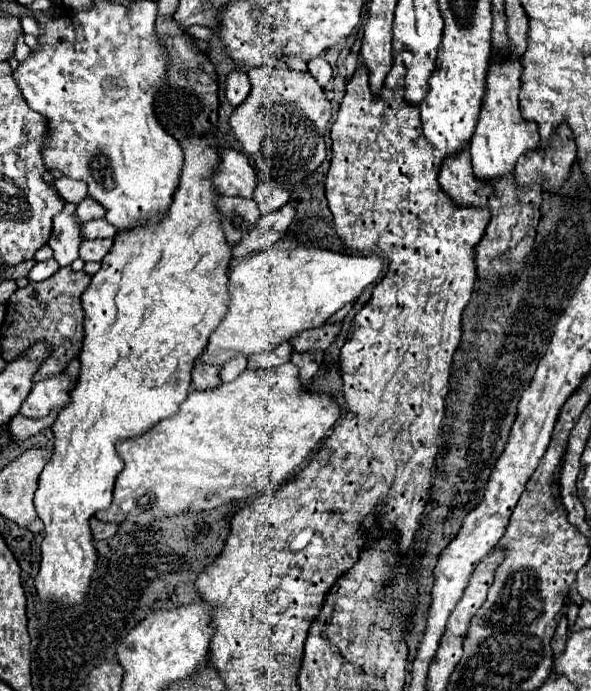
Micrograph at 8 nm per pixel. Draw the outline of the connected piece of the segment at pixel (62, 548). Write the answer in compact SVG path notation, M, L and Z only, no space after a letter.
M203 136L183 142L181 146L185 150L185 164L167 218L163 218L159 226L117 234L111 252L101 262L101 270L83 292L85 338L79 354L79 382L71 396L71 406L61 410L53 424L55 450L41 472L35 492L35 510L45 524L41 566L35 578L35 588L43 602L77 606L87 598L91 574L97 570L97 550L93 546L89 518L111 504L115 478L123 470L115 442L145 434L159 420L177 414L179 404L189 392L193 362L205 350L209 334L219 326L229 306L227 266L231 256L221 230L219 212L213 204L217 190L207 178L217 166L215 140L213 136Z

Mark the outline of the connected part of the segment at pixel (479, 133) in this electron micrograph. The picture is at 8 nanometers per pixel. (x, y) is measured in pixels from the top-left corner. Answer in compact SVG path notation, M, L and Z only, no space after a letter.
M491 60L491 70L487 78L487 102L483 102L483 116L475 128L475 138L471 140L471 158L475 178L481 182L491 182L503 178L515 170L517 160L539 146L539 132L533 122L527 122L519 112L519 90L521 90L521 62L495 62Z

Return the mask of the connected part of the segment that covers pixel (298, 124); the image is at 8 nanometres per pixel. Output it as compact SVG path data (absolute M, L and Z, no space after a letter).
M259 66L251 70L247 76L251 80L251 92L247 100L233 110L229 124L237 140L245 148L245 152L255 160L257 168L265 174L267 180L273 180L281 186L299 186L325 160L323 136L325 136L325 126L331 118L331 102L327 100L323 88L309 72L301 74L301 72L289 72L287 68L271 70L271 66Z

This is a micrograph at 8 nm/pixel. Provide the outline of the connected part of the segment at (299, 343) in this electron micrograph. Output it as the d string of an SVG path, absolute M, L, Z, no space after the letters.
M325 324L315 330L305 330L303 334L297 334L289 340L295 352L307 352L307 350L325 350L331 346L339 332L341 324Z

